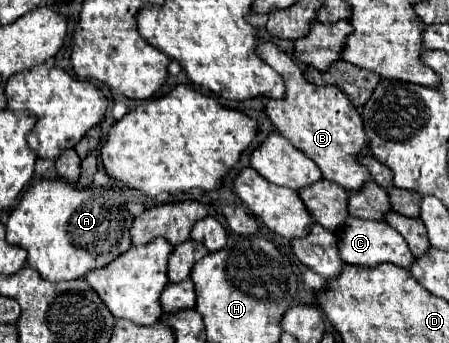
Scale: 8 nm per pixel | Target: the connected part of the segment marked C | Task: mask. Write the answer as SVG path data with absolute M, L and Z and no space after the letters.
M348 216L338 232L338 254L344 262L356 266L376 266L380 262L390 262L406 268L414 260L406 240L390 224L384 220L360 220L356 216Z

